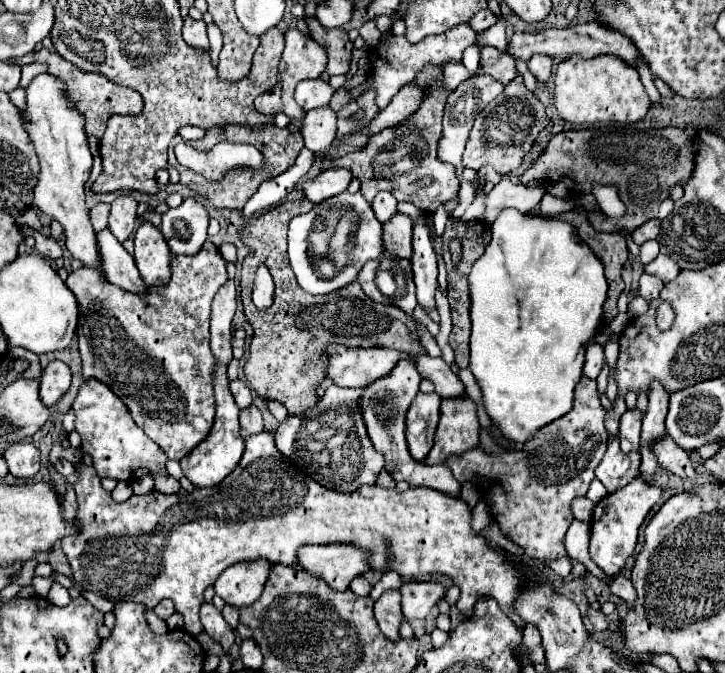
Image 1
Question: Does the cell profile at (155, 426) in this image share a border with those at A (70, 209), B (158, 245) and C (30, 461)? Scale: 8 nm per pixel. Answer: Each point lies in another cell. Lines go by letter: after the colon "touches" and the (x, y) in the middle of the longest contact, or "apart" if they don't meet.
A: touches (92, 268)
B: touches (169, 277)
C: apart

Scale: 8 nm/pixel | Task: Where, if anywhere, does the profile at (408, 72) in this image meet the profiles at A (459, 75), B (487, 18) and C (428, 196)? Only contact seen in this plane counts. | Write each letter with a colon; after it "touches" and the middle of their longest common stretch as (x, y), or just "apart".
A: touches (452, 61)
B: touches (472, 28)
C: touches (424, 66)

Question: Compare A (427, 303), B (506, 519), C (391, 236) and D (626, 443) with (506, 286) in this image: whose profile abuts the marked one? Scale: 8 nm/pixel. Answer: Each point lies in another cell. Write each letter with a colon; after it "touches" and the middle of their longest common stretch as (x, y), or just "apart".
A: apart
B: touches (560, 416)
C: apart
D: apart

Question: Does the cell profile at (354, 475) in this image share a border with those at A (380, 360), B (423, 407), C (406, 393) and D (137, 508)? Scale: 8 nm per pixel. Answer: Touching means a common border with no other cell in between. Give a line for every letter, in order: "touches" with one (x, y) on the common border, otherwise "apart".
A: touches (346, 387)
B: apart
C: touches (367, 431)
D: touches (330, 488)

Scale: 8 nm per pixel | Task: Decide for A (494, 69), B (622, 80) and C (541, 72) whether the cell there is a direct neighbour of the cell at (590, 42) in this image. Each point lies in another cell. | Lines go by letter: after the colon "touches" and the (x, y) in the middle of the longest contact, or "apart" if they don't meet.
A: touches (509, 55)
B: touches (601, 54)
C: touches (541, 54)

